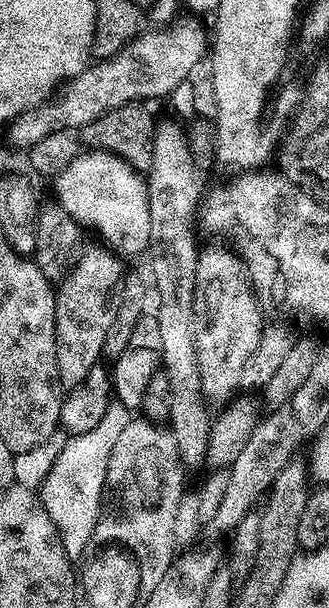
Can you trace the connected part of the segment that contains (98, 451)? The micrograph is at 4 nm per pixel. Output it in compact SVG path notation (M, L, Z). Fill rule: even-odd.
M116 400L111 401L108 412L104 412L104 420L100 420L100 424L92 428L92 432L76 434L69 439L40 487L44 508L48 516L52 516L52 524L56 524L58 535L64 544L64 552L72 560L87 557L86 549L89 548L94 533L100 530L109 457L116 447L120 432L128 426L131 419L132 412L128 407Z

